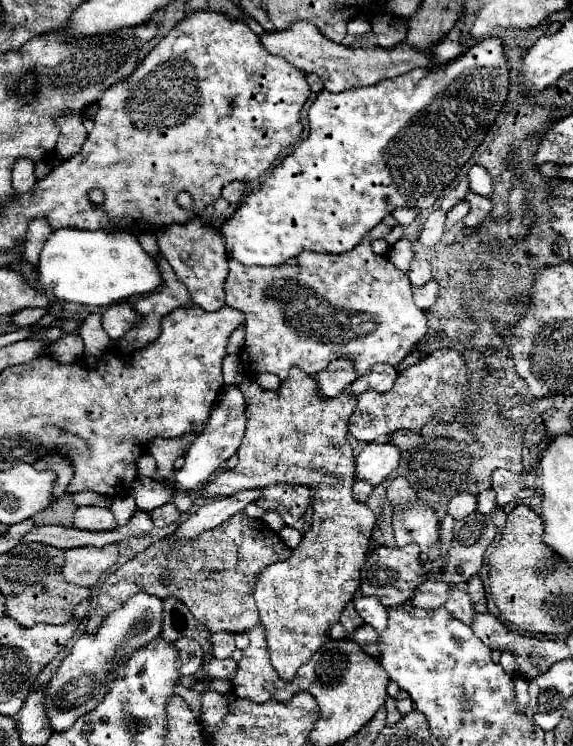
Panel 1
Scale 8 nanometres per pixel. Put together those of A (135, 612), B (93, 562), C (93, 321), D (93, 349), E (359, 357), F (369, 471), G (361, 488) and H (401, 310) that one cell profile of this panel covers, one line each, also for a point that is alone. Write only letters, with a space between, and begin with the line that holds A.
A
B
C D
E H
F
G

